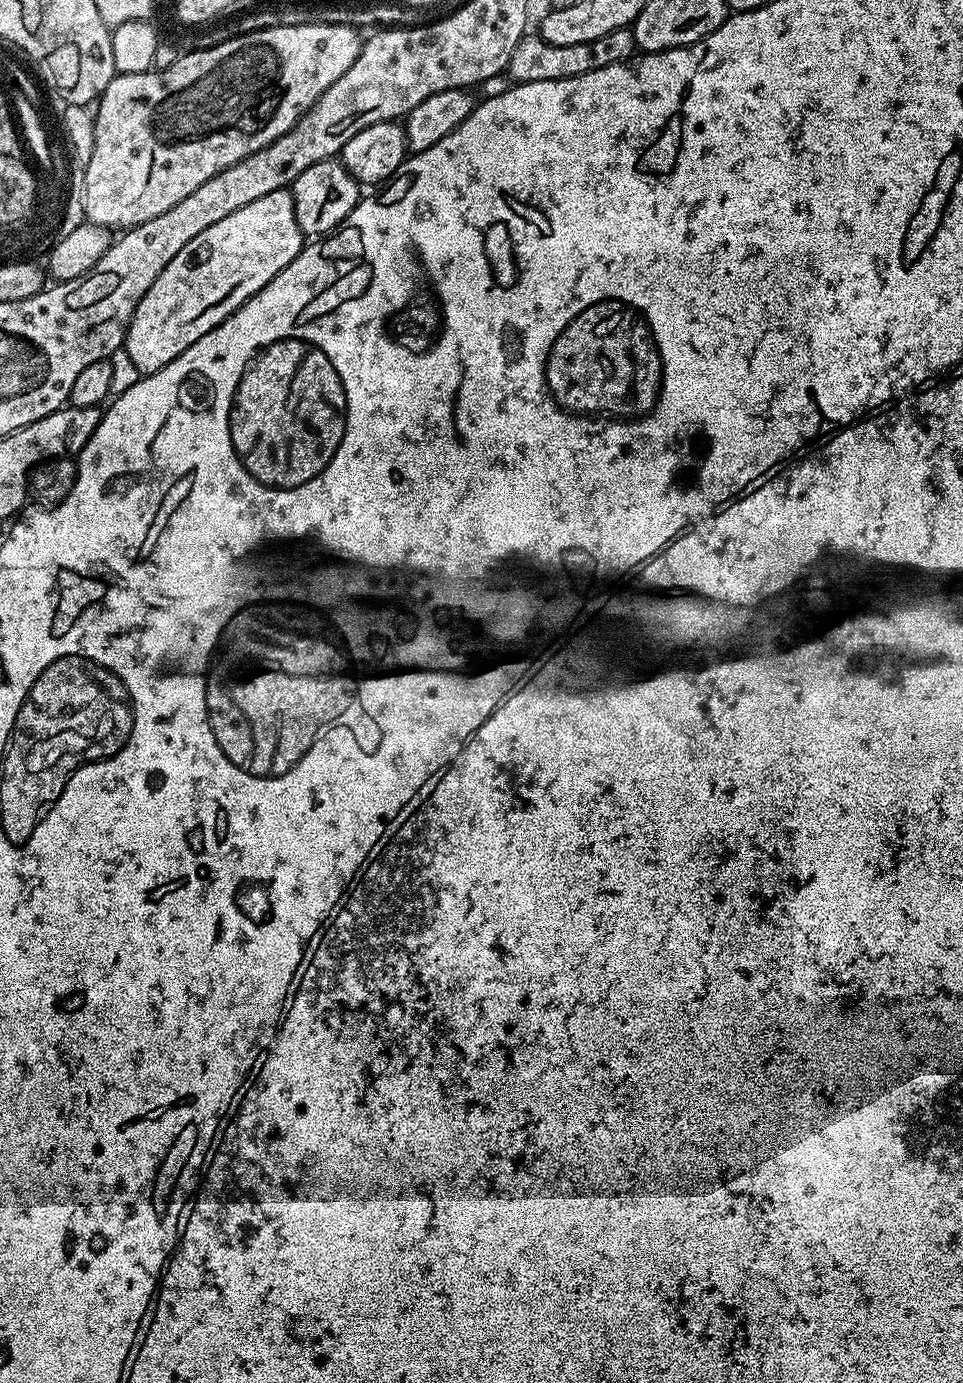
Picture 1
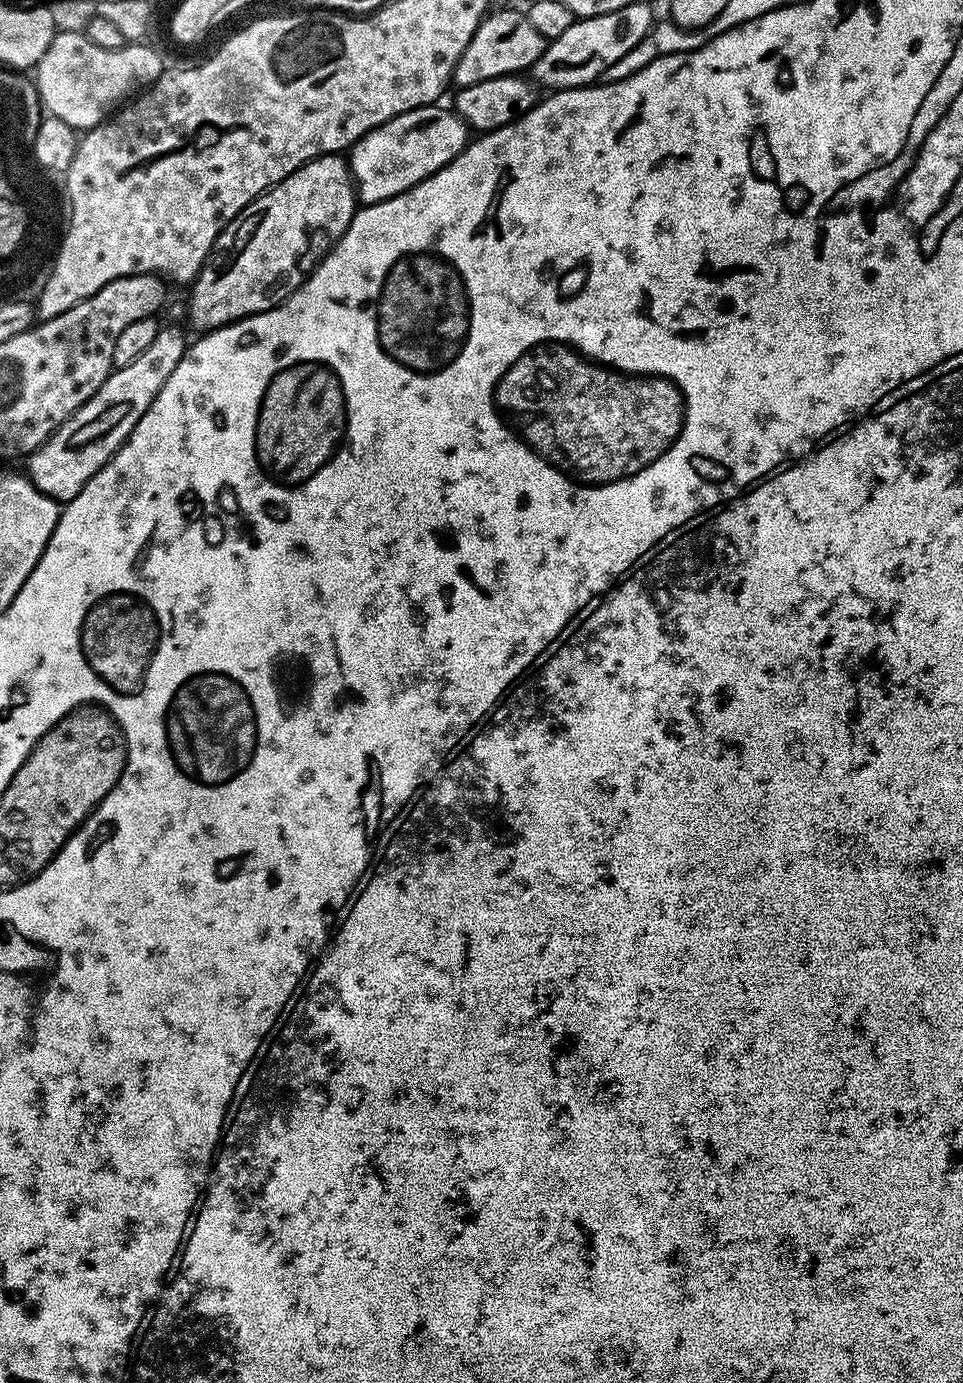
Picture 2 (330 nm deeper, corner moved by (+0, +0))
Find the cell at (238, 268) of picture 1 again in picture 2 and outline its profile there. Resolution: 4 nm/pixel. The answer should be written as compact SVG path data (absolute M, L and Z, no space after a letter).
M343 155L319 156L294 170L294 174L282 178L282 182L251 200L216 237L208 259L190 285L192 293L188 296L188 316L193 326L199 330L222 328L235 320L242 320L281 304L287 296L300 289L308 273L339 242L356 211L356 186L352 169Z

